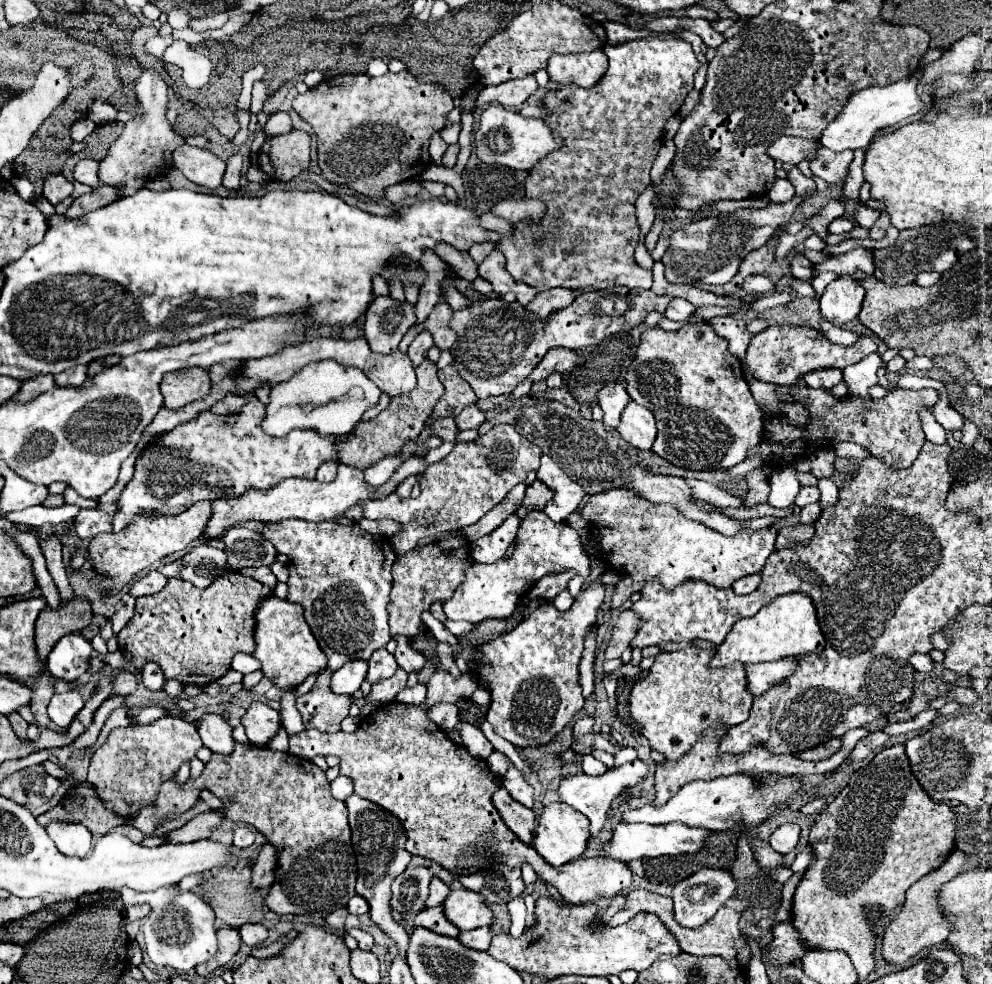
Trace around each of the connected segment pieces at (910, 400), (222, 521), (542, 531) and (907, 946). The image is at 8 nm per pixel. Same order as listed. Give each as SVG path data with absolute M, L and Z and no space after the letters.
M798 382L792 386L794 392L778 392L778 400L782 404L780 412L764 412L764 438L756 448L748 450L748 458L760 456L762 464L748 472L746 478L746 494L744 494L744 506L752 508L758 504L764 504L770 494L770 484L768 476L764 472L764 466L778 464L782 456L792 454L794 460L806 458L814 448L820 446L834 446L838 442L856 442L876 458L880 458L884 464L896 470L908 468L922 444L924 444L924 432L922 432L922 422L920 422L920 410L928 408L932 410L934 404L938 402L938 392L924 388L924 390L906 390L906 388L896 388L894 392L886 394L880 400L862 400L858 396L842 396L836 398L832 396L830 390L814 390L808 388L804 382Z
M340 464L338 468L338 478L330 484L322 484L318 480L300 480L300 478L288 478L282 480L278 486L270 488L268 492L262 490L250 490L242 498L232 498L232 500L216 500L212 502L212 516L208 518L208 524L202 532L204 542L222 538L228 528L240 522L278 522L286 518L302 518L302 520L312 520L312 522L322 522L322 520L332 520L338 524L354 525L350 519L344 518L344 512L358 504L360 500L374 498L372 492L376 488L364 482L364 474L358 468L344 466Z
M532 510L520 522L514 552L508 558L492 564L472 564L464 576L464 584L460 584L454 596L442 604L444 614L448 620L466 620L472 624L478 624L486 618L508 618L514 612L518 598L528 592L536 580L546 574L566 570L576 570L584 578L590 574L590 560L584 554L578 532L564 522L552 522L540 510Z
M954 850L948 860L928 872L928 876L922 876L916 884L912 884L912 888L906 892L906 902L902 906L902 910L896 914L896 918L886 926L884 934L882 934L882 940L880 940L880 954L882 958L888 962L888 964L906 964L910 958L914 958L920 950L924 948L932 948L932 946L938 946L946 940L948 936L948 920L944 916L940 916L940 908L936 908L936 890L952 880L954 876L958 876L962 870L968 868L968 862L966 862L966 854L960 852L960 850Z

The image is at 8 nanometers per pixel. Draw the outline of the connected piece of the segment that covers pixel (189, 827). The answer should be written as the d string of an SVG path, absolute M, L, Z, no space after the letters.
M222 810L220 812L206 812L206 814L198 814L196 818L192 818L186 826L172 830L166 838L166 842L172 844L184 844L184 842L196 842L202 838L210 838L210 834L218 828L218 824L224 820Z

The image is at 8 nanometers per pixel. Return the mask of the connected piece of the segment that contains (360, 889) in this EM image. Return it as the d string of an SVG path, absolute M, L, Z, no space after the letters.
M356 794L348 796L344 804L348 808L352 844L354 844L354 852L356 852L356 860L358 860L356 894L366 898L366 902L370 904L370 920L374 924L378 924L390 938L394 938L398 942L398 946L402 948L402 952L406 954L410 936L406 934L404 926L392 918L392 910L390 910L390 884L394 882L394 878L398 874L402 874L406 870L406 866L410 864L410 858L412 858L404 850L404 842L406 842L404 828L402 828L400 820L396 820L396 816L392 816L378 804L368 802Z

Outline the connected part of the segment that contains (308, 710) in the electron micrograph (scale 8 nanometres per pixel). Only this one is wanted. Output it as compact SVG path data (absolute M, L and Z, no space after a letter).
M332 670L318 674L316 684L310 692L296 698L296 708L302 714L306 728L316 728L324 734L340 732L340 722L348 716L352 706L352 696L334 694L330 690Z

